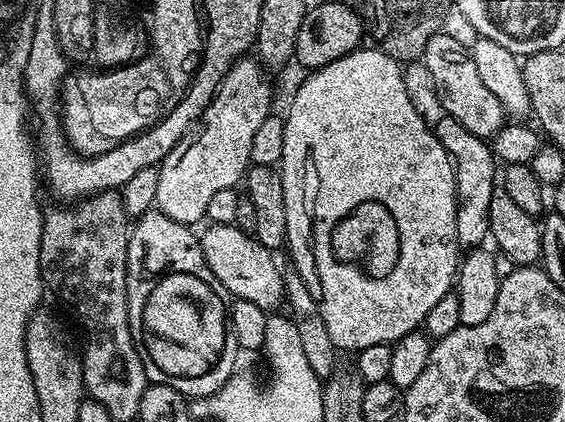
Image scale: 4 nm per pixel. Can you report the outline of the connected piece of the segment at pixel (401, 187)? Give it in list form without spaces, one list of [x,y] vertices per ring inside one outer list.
[[[361,48],[311,71],[308,79],[296,90],[288,114],[283,115],[284,135],[282,156],[278,169],[282,176],[282,188],[286,196],[286,243],[287,253],[292,253],[290,262],[296,266],[305,281],[310,295],[318,304],[323,323],[337,351],[370,348],[370,344],[395,344],[402,336],[423,327],[426,316],[442,296],[446,296],[456,280],[458,247],[456,245],[456,167],[452,155],[442,148],[436,139],[433,127],[424,123],[422,115],[412,103],[412,94],[404,83],[401,63],[386,56],[378,48]]]

